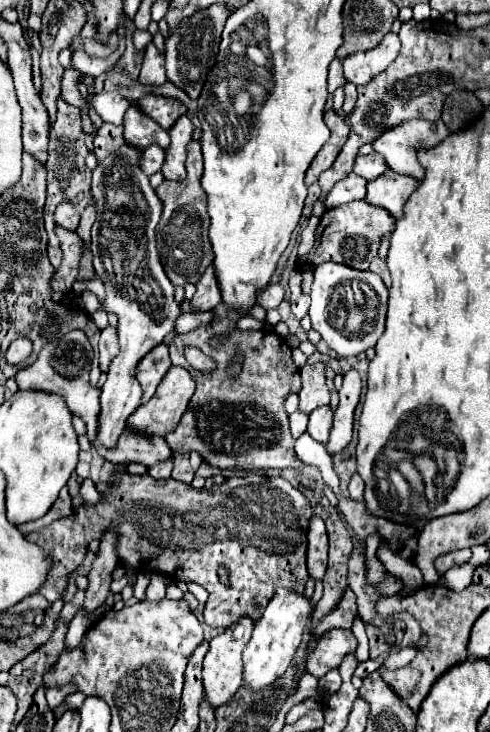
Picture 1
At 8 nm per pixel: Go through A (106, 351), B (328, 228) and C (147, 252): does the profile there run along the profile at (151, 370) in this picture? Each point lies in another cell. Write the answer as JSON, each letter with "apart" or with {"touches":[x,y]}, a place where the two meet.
{"A":"apart","B":"apart","C":{"touches":[136,367]}}

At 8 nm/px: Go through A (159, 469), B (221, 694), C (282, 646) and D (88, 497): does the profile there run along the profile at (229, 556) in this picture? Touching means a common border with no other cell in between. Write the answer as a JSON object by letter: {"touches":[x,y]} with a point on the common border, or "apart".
{"A":{"touches":[157,478]},"B":{"touches":[239,620]},"C":{"touches":[274,595]},"D":{"touches":[95,502]}}

